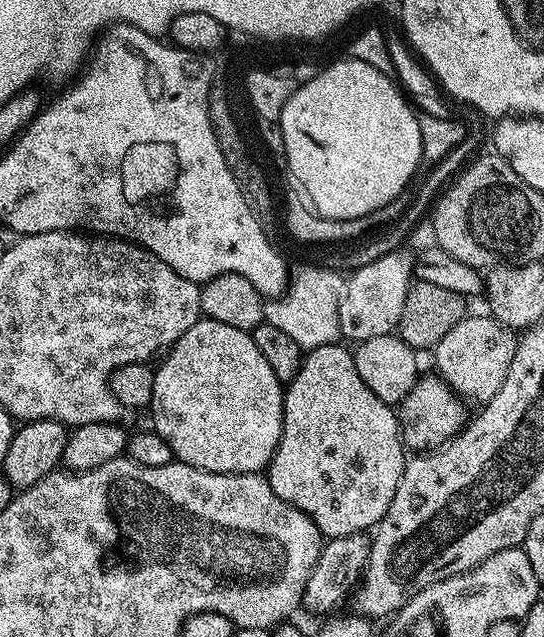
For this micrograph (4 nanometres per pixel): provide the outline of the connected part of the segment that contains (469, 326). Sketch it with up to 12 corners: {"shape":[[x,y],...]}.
{"shape":[[466,316],[439,340],[436,373],[466,403],[503,388],[518,339]]}

